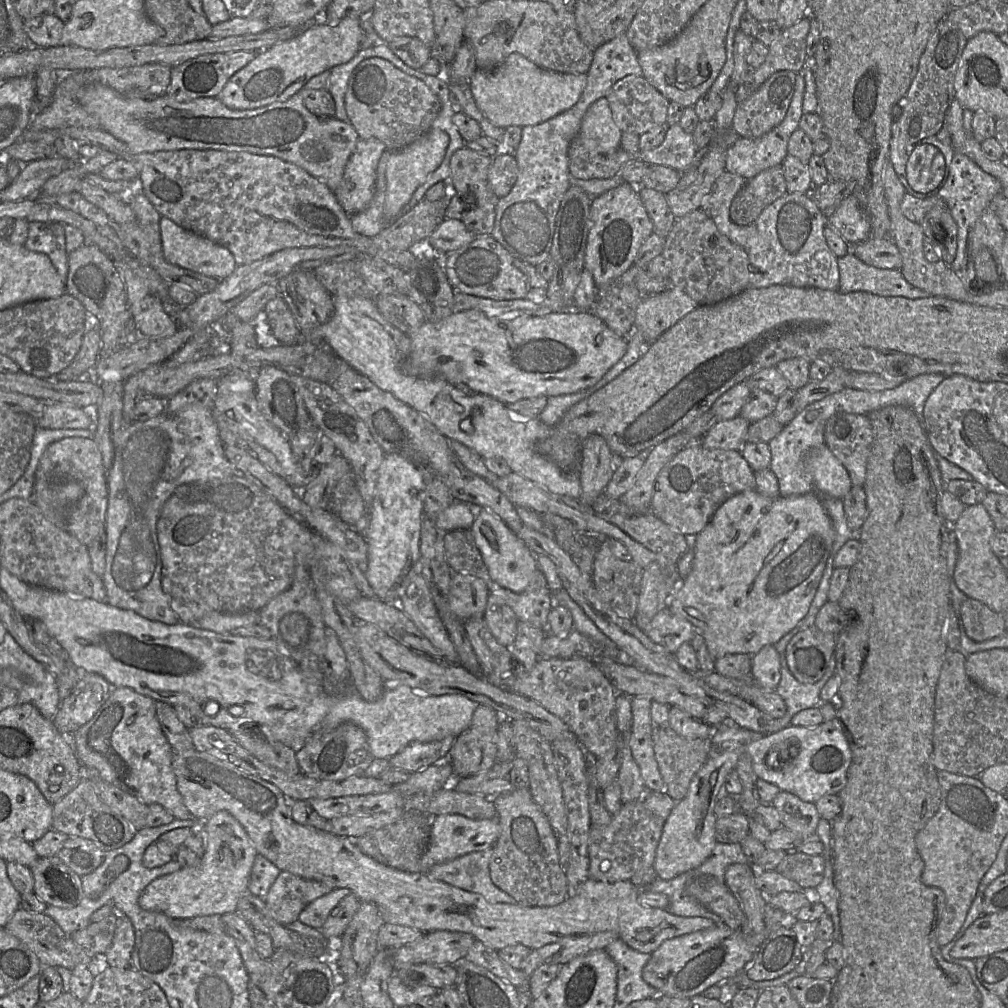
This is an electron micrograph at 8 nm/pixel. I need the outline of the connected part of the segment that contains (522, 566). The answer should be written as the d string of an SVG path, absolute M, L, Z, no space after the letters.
M476 508L470 532L491 579L502 588L515 593L523 592L539 568L535 555L524 542L503 521L485 508Z

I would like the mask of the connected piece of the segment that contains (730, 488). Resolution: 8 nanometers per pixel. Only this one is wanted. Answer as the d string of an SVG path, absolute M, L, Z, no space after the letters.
M693 442L677 452L659 472L651 513L682 535L697 535L731 496L756 488L754 471L738 450L707 449Z

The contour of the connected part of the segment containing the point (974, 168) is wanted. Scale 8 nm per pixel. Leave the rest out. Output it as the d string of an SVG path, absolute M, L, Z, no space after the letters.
M955 153L951 161L948 178L937 194L947 203L952 217L957 224L957 252L954 261L950 265L955 272L960 271L962 268L969 230L973 227L989 203L1001 194L1001 191L1002 185L997 178L983 171L968 156Z

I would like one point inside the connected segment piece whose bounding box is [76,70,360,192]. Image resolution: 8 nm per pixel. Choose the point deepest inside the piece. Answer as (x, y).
(287, 130)

